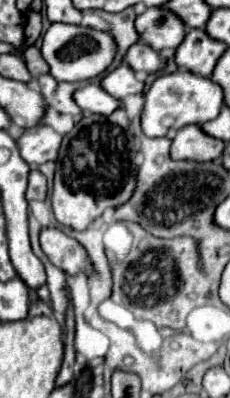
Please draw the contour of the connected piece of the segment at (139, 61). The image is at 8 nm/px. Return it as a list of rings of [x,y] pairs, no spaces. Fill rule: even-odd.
[[[138,41],[134,43],[128,53],[124,55],[124,61],[136,71],[136,73],[144,73],[144,75],[152,75],[158,73],[166,67],[166,59],[154,51],[152,47],[148,47],[148,43]]]

